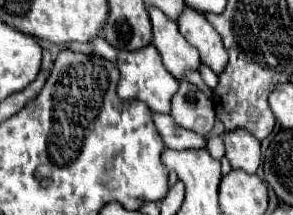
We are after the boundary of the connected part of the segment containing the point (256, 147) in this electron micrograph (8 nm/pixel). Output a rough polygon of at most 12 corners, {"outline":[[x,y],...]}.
{"outline":[[224,131],[230,165],[256,173],[260,141],[248,131]]}

